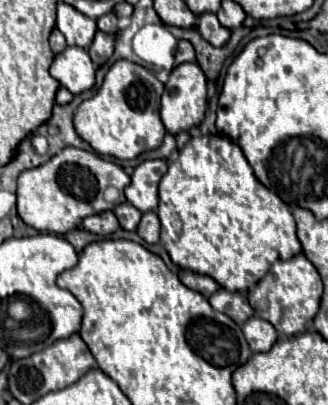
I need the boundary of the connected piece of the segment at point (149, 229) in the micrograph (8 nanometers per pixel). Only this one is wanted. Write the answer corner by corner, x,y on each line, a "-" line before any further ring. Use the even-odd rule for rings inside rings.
145,212
141,216
141,222
137,226
137,234
149,242
149,244
155,244
159,242
159,232
161,232
161,224
159,224
159,218
155,212

